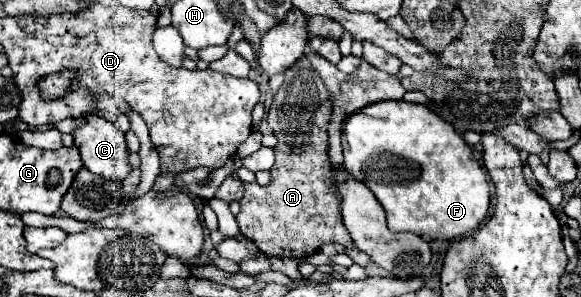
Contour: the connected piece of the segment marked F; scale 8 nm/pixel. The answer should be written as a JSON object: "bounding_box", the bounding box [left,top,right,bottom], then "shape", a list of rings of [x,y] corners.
{"bounding_box":[341,100,489,240],"shape":[[[405,100],[369,104],[361,112],[347,116],[341,130],[341,144],[347,172],[375,194],[387,214],[391,232],[413,232],[425,240],[453,240],[475,232],[487,218],[489,182],[479,160],[455,128],[427,106]]]}

